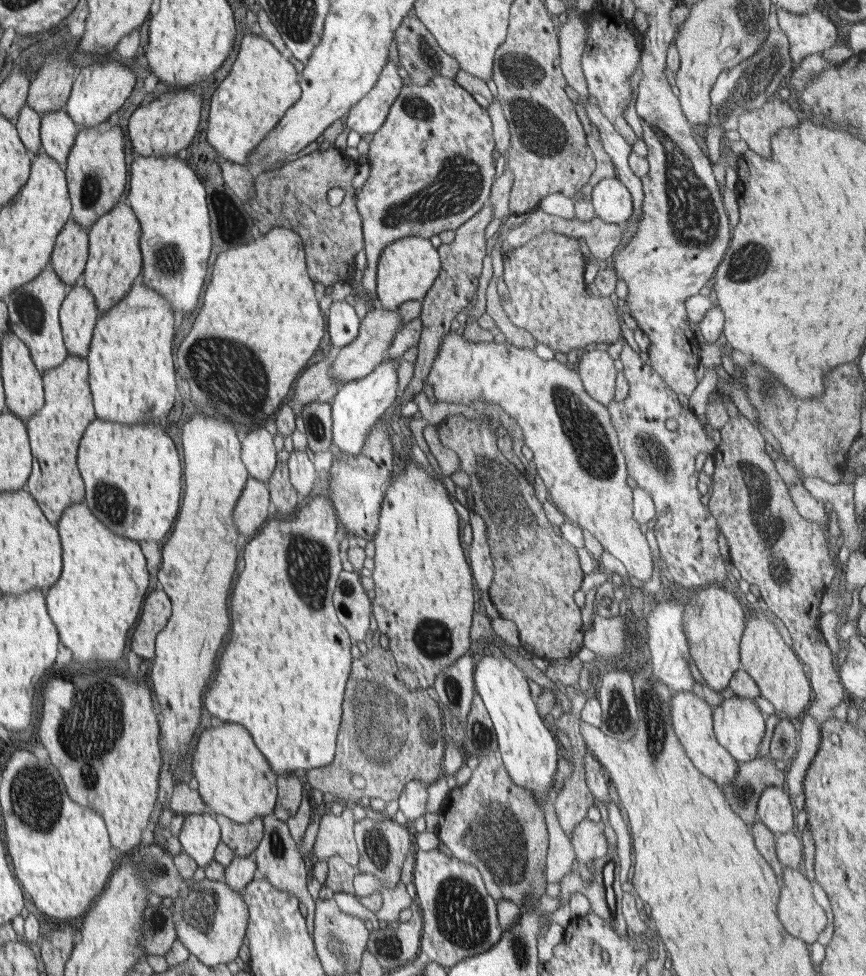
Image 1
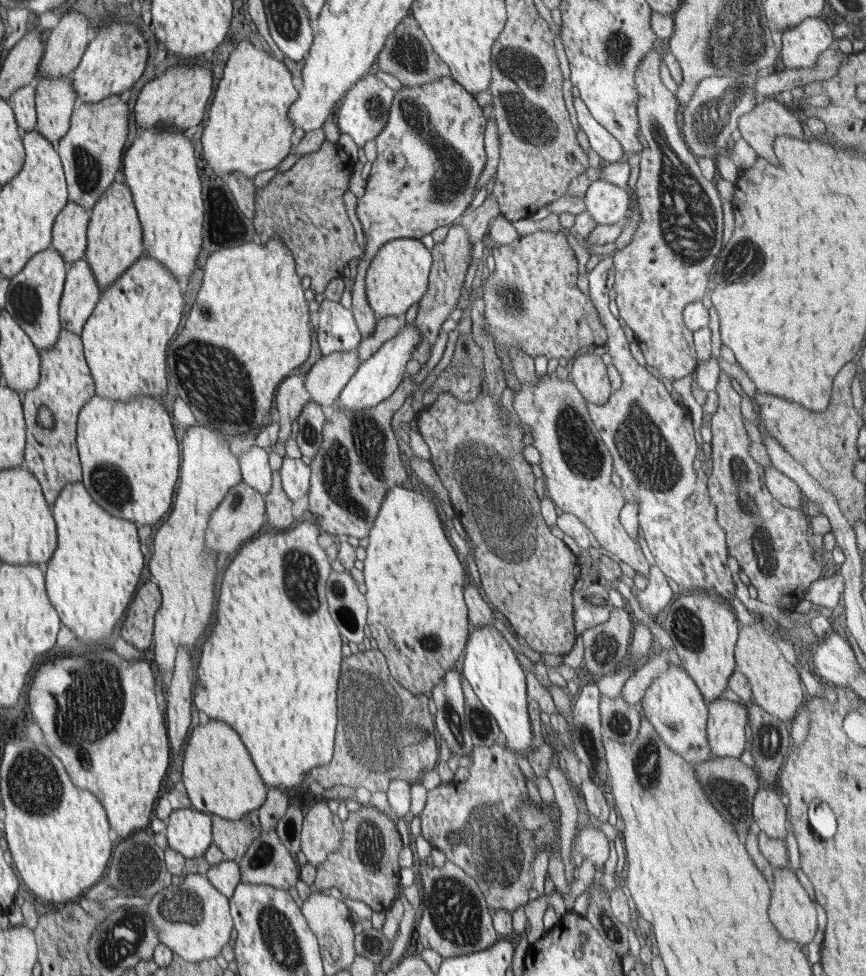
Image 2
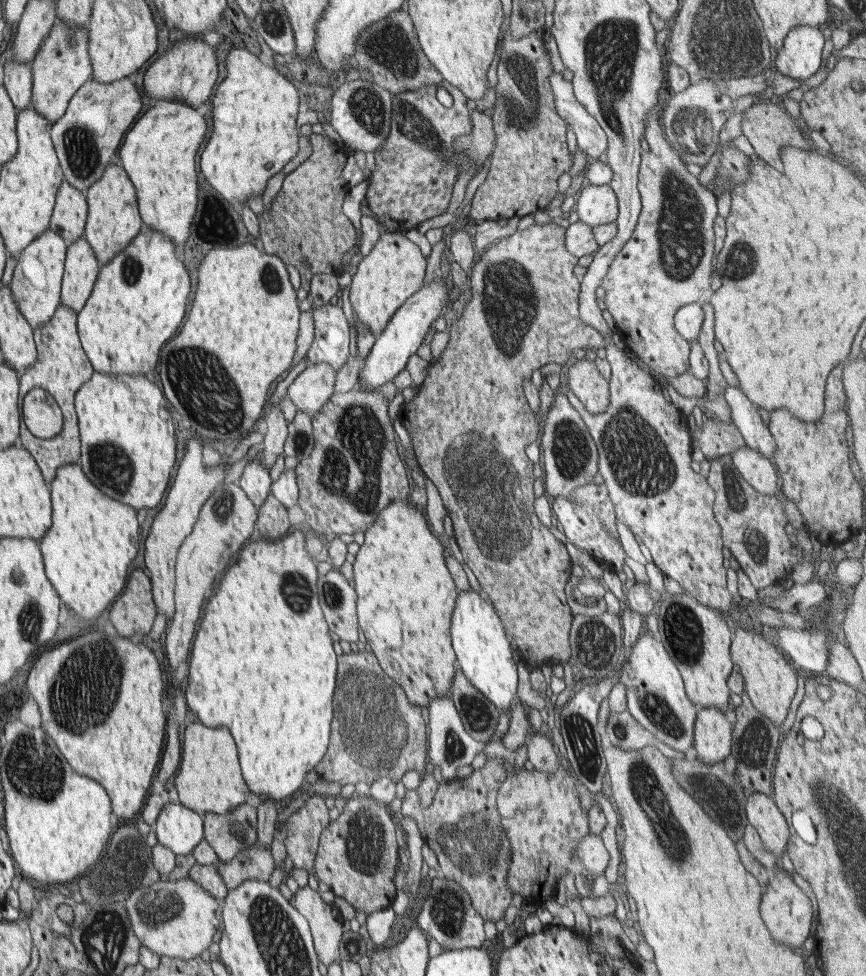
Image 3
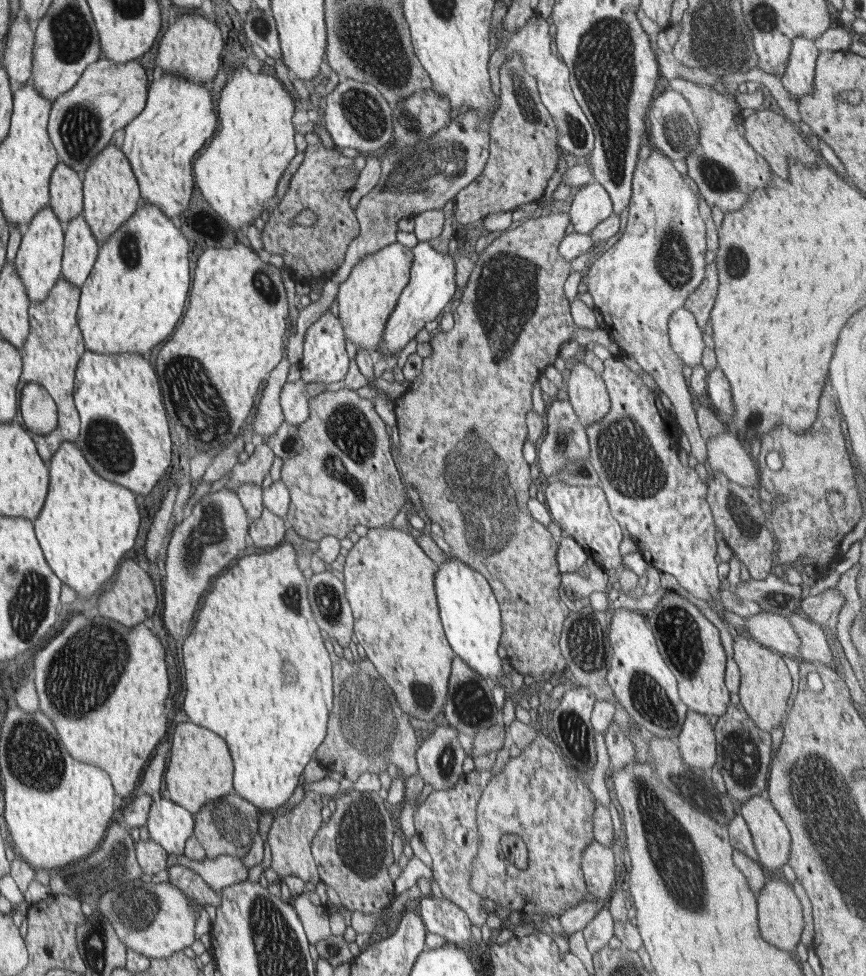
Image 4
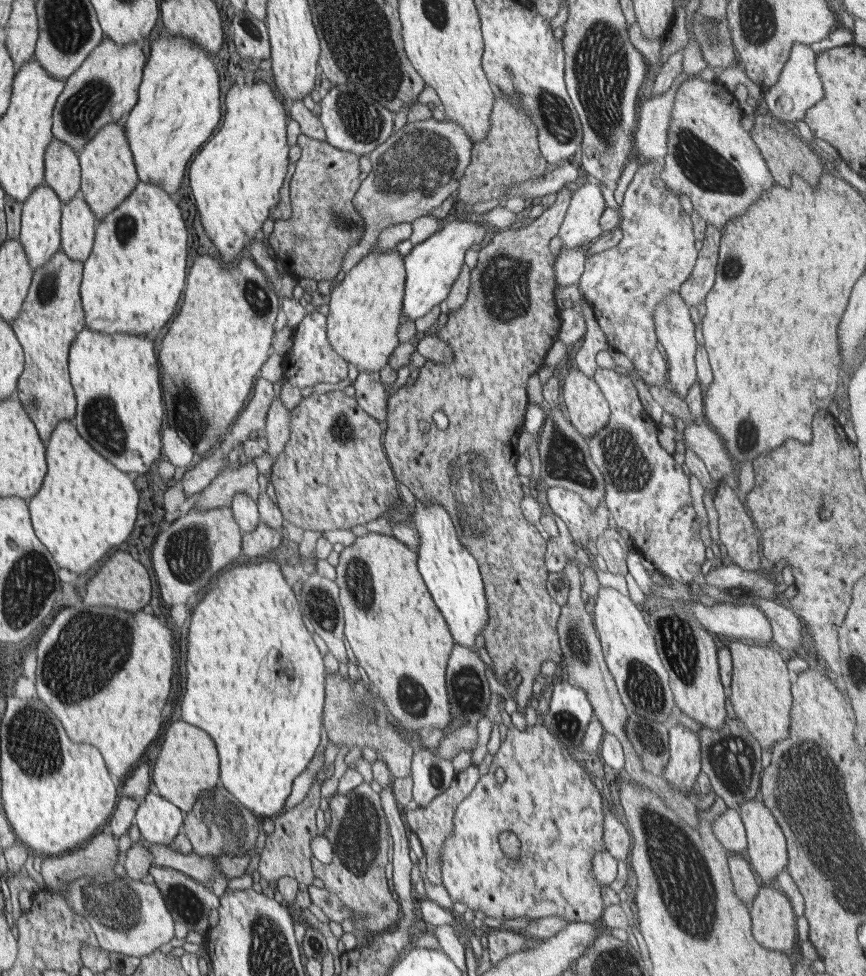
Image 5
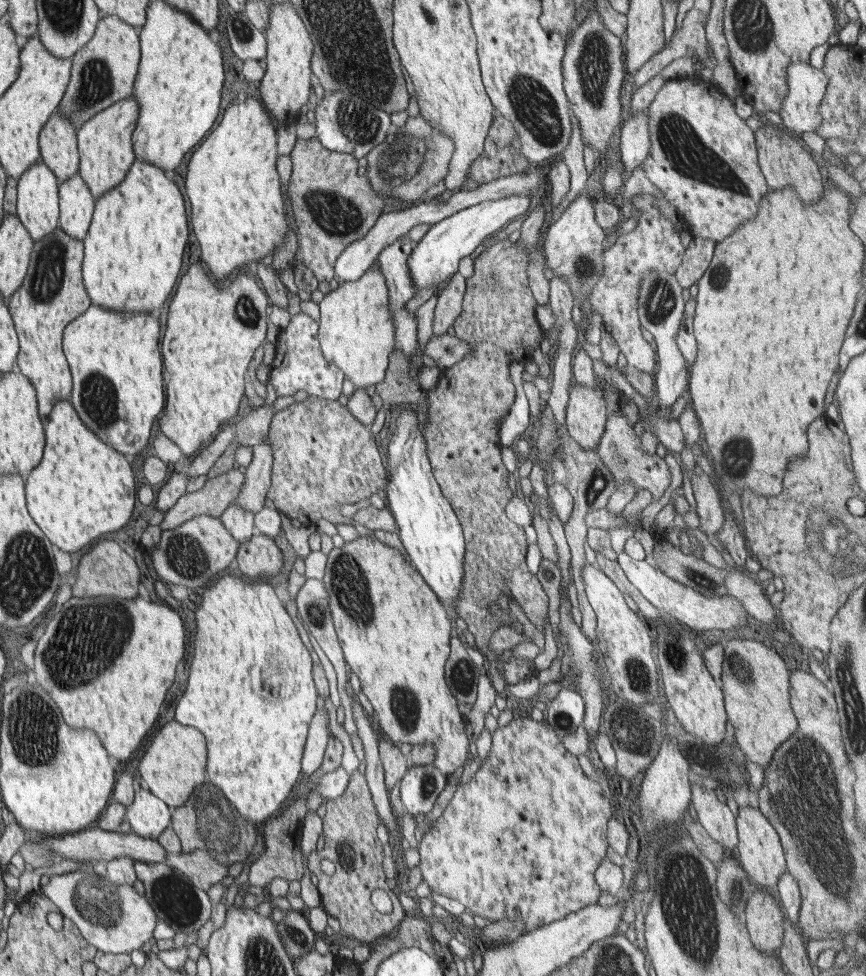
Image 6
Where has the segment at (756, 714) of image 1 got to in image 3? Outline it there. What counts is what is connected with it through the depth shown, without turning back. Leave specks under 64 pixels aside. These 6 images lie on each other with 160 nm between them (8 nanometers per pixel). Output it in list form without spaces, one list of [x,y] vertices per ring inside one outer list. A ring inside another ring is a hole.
[[[698,708],[693,746],[698,759],[712,764],[731,755],[733,724],[726,719],[725,709]]]

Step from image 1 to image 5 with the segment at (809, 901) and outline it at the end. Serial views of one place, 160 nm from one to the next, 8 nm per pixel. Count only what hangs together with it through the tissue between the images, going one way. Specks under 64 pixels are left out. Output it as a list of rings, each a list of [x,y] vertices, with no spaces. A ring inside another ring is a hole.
[[[769,885],[760,886],[752,903],[751,929],[766,949],[791,953],[798,945],[797,915],[791,900]]]

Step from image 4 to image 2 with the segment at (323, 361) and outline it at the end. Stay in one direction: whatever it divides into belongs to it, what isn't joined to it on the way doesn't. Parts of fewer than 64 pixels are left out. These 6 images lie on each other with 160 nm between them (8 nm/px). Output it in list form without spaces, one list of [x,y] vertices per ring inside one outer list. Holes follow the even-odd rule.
[[[324,299],[318,309],[318,346],[322,357],[349,353],[362,342],[353,312],[341,303]]]

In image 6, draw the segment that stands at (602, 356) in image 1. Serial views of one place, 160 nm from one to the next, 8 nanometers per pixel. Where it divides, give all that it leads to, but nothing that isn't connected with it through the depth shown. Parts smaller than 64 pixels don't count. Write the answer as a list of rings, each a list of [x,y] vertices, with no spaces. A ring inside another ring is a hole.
[[[574,383],[565,414],[569,435],[582,448],[595,452],[608,417],[602,392]]]

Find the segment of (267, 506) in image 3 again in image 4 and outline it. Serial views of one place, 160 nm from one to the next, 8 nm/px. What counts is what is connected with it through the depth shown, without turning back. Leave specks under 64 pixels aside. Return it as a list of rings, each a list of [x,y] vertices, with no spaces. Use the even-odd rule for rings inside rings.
[[[265,508],[257,519],[250,521],[249,544],[255,550],[271,549],[282,544],[287,526],[286,519]]]

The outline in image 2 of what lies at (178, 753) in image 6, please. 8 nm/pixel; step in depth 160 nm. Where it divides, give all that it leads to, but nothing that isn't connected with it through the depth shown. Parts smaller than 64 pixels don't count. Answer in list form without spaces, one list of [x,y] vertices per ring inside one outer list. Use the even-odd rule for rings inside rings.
[[[210,720],[193,730],[185,750],[182,774],[194,811],[238,821],[267,801],[269,787],[260,776],[241,735],[222,721]]]

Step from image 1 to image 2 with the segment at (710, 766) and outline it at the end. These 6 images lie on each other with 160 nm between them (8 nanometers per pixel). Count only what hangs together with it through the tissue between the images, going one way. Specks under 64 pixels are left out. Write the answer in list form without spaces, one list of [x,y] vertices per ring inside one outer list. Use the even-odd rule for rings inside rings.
[[[669,662],[669,668],[661,672],[649,684],[638,706],[642,716],[651,722],[659,737],[675,752],[692,765],[716,757],[707,737],[708,709],[700,689],[692,677],[678,665]]]

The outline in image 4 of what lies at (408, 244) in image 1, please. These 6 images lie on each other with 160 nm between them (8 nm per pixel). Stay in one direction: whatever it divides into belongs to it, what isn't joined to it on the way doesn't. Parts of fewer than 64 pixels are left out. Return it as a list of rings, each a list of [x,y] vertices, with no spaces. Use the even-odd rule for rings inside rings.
[[[398,241],[384,245],[378,252],[366,255],[354,266],[349,277],[339,284],[338,318],[342,323],[344,338],[349,339],[358,349],[366,349],[366,352],[377,355],[388,317],[410,280],[413,258],[413,250]]]

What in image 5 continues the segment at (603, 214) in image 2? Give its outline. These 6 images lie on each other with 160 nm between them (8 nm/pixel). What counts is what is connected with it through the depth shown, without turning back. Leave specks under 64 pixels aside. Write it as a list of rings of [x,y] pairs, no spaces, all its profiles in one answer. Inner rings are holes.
[[[584,183],[574,187],[566,216],[557,234],[562,239],[562,249],[580,247],[586,253],[605,233],[599,223],[605,208],[606,202],[599,184]]]

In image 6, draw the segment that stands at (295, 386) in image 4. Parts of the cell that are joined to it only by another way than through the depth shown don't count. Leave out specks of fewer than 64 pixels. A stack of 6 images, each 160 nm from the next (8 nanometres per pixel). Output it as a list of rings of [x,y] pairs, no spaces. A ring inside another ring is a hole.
[[[267,433],[259,445],[253,446],[253,459],[246,470],[244,486],[234,503],[253,513],[265,506],[264,499],[272,482],[272,463],[274,451]]]

